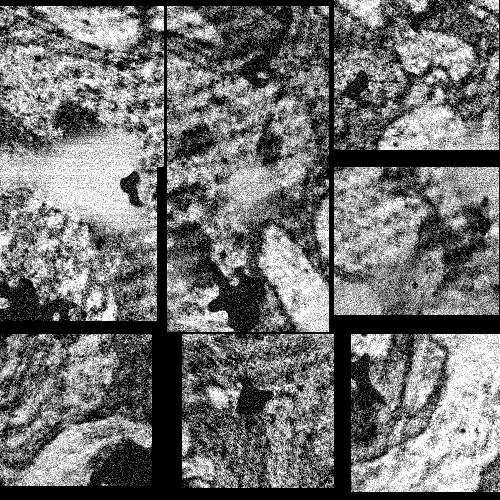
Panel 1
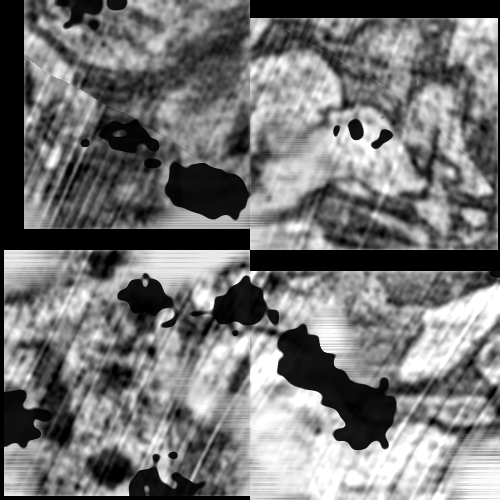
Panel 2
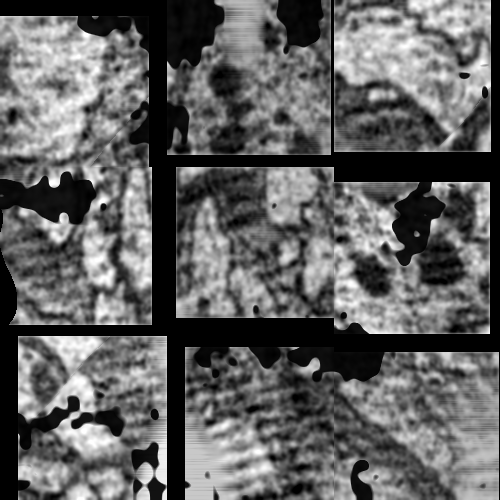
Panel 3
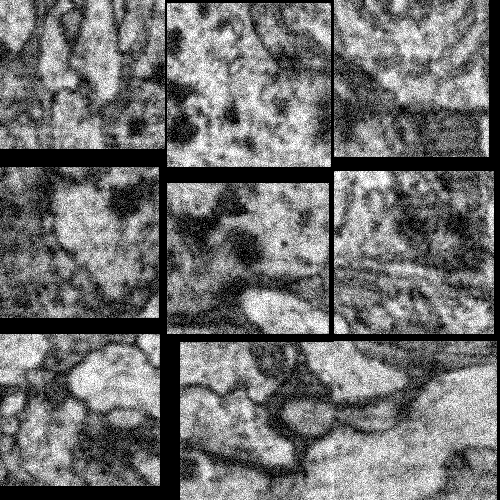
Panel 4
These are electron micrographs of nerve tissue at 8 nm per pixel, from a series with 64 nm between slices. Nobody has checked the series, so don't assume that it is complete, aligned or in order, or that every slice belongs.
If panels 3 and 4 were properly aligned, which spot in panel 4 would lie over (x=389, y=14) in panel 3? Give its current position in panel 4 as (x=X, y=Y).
(x=124, y=350)

